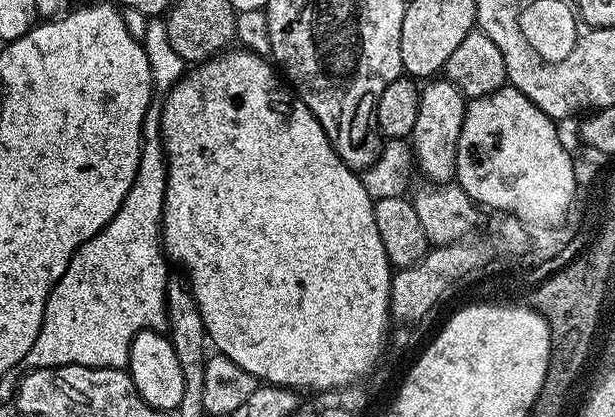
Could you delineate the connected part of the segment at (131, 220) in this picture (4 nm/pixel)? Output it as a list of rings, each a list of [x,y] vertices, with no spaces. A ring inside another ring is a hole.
[[[152,29],[145,31],[142,44],[152,72],[152,102],[142,123],[136,178],[114,219],[98,235],[77,247],[62,279],[50,291],[38,339],[34,339],[34,347],[23,359],[29,370],[57,369],[63,365],[124,369],[136,333],[151,328],[160,331],[168,324],[165,297],[170,268],[162,244],[168,155],[164,152],[161,121],[166,95],[185,76],[186,65],[174,59],[171,52],[160,53],[162,41]]]

